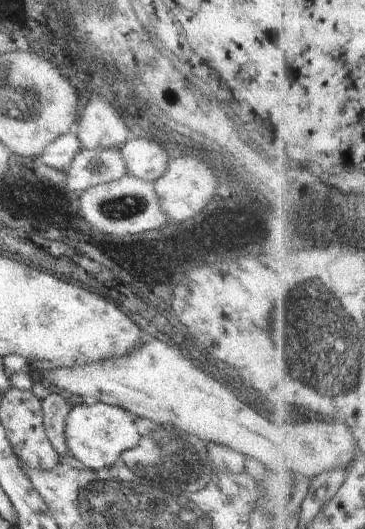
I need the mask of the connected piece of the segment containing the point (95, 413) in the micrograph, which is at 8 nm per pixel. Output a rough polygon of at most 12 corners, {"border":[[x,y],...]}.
{"border":[[72,406],[69,453],[111,468],[139,445],[137,418],[120,407]]}

